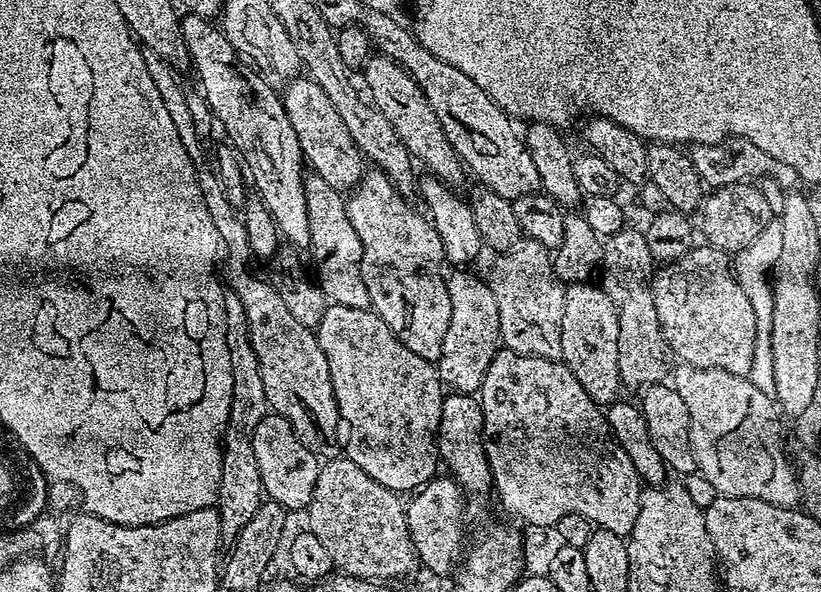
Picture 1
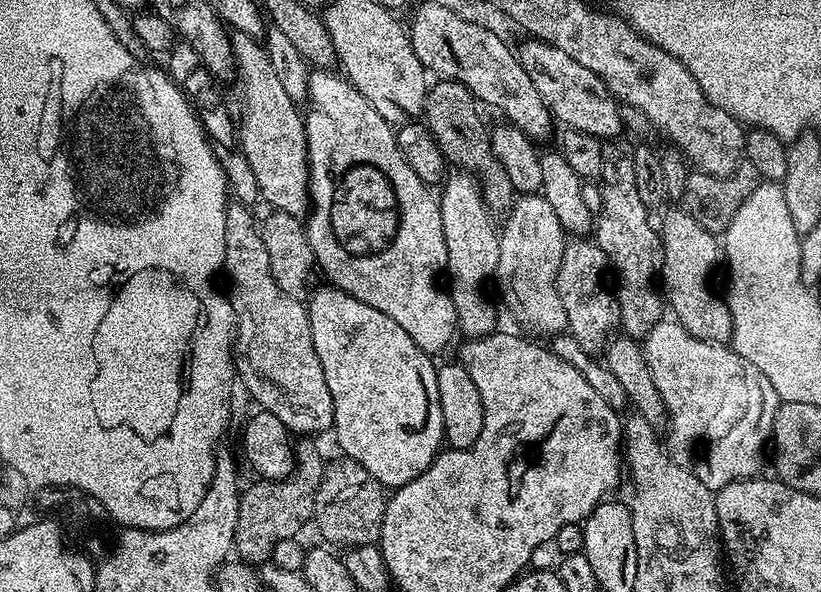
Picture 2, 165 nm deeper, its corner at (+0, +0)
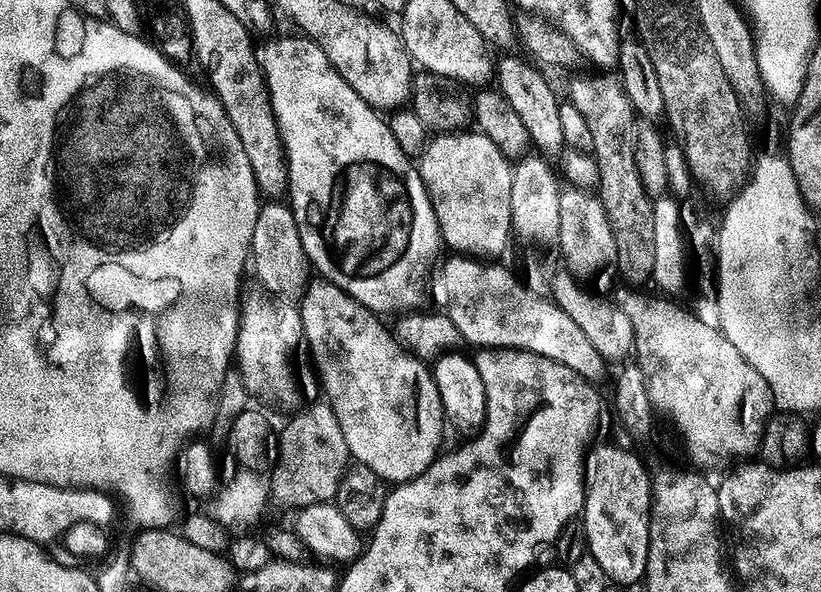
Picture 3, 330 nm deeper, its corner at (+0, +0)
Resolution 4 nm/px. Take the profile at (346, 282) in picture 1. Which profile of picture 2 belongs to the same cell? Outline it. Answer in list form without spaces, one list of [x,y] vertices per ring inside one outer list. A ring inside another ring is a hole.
[[[238,31],[231,33],[232,62],[236,80],[240,83],[240,143],[238,148],[250,162],[250,170],[254,170],[254,178],[258,178],[260,200],[268,203],[269,209],[286,214],[294,214],[301,218],[310,212],[308,195],[308,139],[304,133],[304,116],[298,109],[297,101],[286,94],[278,74],[274,74],[274,66],[268,57],[268,51],[253,36]]]

